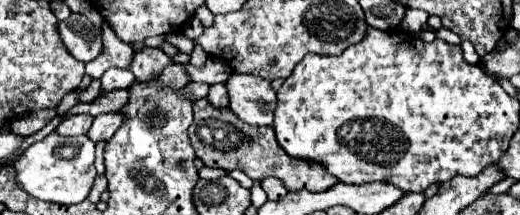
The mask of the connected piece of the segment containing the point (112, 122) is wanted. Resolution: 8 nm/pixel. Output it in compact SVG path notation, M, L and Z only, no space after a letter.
M102 113L94 119L88 135L94 143L108 141L116 133L116 129L122 125L122 121L124 121L122 113Z

